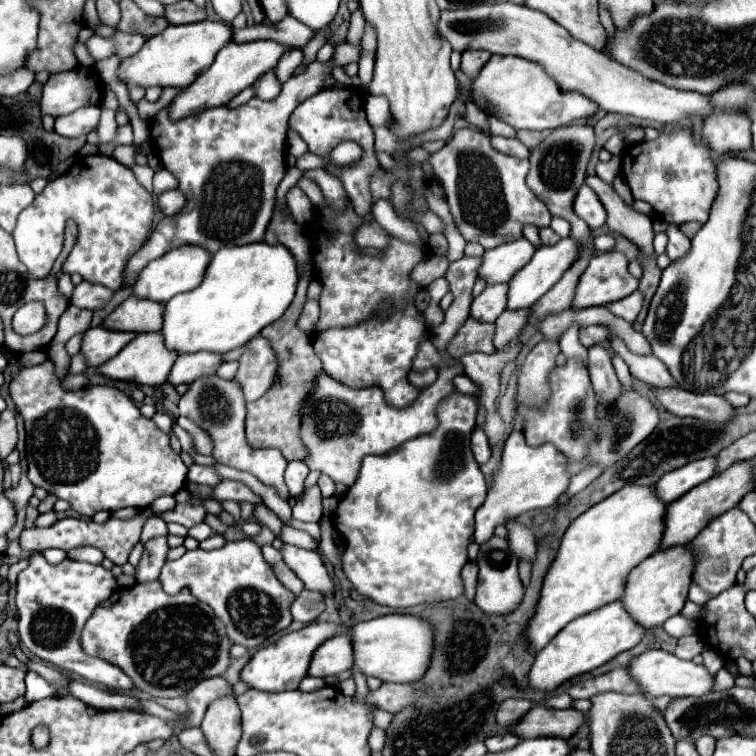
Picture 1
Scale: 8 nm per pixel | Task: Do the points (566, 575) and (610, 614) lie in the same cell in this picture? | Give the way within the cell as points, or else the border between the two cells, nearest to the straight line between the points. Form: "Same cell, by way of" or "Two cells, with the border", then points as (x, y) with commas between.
Two cells, with the border (554, 637), (572, 620), (584, 616), (588, 612), (593, 612), (596, 608), (604, 607), (606, 604), (614, 602), (614, 600), (622, 599)

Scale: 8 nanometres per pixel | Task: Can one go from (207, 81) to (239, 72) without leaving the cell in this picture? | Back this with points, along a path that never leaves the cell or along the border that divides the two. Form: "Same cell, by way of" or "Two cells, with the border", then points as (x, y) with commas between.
Same cell, by way of (223, 73)

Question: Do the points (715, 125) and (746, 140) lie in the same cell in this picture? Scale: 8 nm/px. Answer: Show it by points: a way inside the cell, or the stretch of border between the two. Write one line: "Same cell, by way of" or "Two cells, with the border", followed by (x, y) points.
Same cell, by way of (724, 144)

